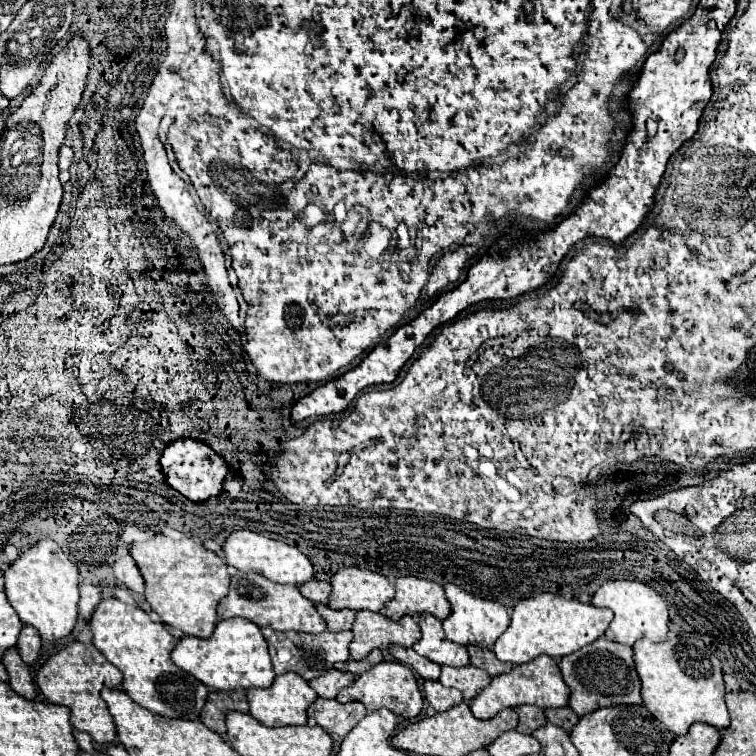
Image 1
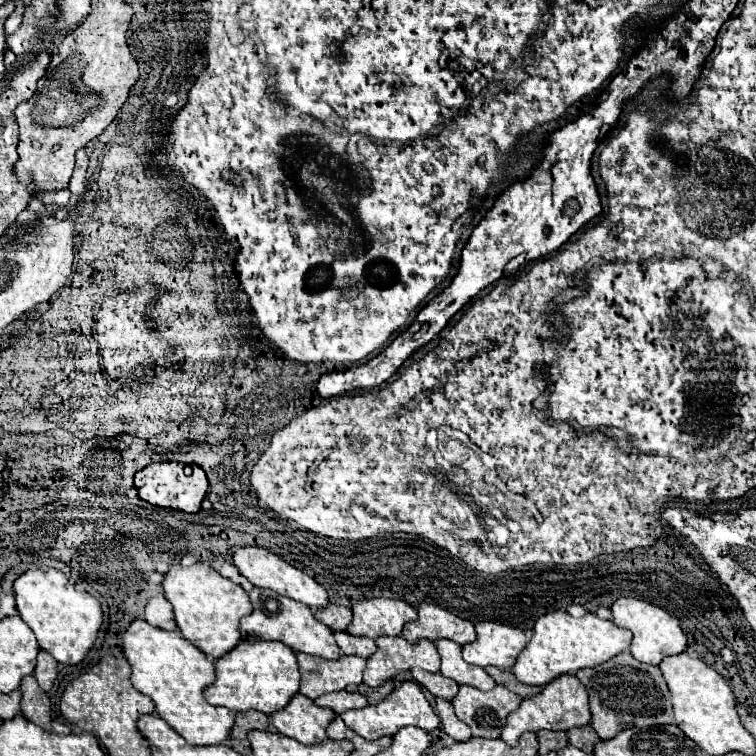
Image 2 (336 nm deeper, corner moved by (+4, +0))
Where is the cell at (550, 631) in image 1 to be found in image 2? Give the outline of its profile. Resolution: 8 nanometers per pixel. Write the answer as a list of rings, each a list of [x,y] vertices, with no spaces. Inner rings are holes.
[[[555,610],[543,614],[535,626],[533,636],[517,656],[511,672],[523,684],[545,686],[549,680],[561,674],[575,674],[581,668],[597,666],[605,660],[611,660],[619,652],[627,650],[631,644],[631,632],[615,626],[611,620],[601,620],[597,614],[585,614],[581,618],[573,618],[565,610]]]

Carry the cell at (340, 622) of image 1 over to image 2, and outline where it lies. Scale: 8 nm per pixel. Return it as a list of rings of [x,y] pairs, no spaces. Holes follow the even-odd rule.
[[[333,632],[339,648],[343,654],[355,654],[355,656],[371,656],[375,652],[375,640],[367,636],[353,636],[349,632]]]

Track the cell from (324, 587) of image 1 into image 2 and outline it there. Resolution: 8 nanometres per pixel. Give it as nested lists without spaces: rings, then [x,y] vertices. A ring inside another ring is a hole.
[[[327,604],[319,610],[313,610],[315,618],[323,624],[327,624],[331,630],[345,630],[351,620],[351,610],[347,606],[337,606],[337,604]]]

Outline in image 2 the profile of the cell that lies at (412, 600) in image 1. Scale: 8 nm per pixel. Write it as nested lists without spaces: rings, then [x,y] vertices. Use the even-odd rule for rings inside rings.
[[[421,602],[417,608],[417,620],[407,622],[403,626],[401,636],[407,642],[417,642],[421,638],[437,640],[437,638],[449,638],[457,644],[473,642],[473,624],[469,620],[463,620],[431,602]]]

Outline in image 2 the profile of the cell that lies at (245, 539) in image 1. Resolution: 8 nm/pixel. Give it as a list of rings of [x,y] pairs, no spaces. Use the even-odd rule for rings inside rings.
[[[243,546],[239,548],[235,554],[233,554],[233,562],[235,566],[239,568],[239,572],[253,584],[253,586],[259,586],[259,588],[269,588],[277,594],[283,594],[283,596],[289,596],[297,602],[303,602],[305,606],[317,610],[317,608],[323,608],[327,604],[327,592],[321,588],[321,584],[317,584],[311,576],[307,576],[305,572],[297,570],[295,566],[287,564],[281,556],[265,550],[265,548],[259,548],[259,546]]]

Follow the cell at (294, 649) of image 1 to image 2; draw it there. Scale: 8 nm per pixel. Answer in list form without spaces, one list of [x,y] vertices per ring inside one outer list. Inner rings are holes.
[[[297,652],[295,656],[301,674],[299,692],[311,700],[327,692],[343,690],[347,684],[363,682],[365,660],[361,656],[343,654],[339,660],[325,660],[301,652]]]

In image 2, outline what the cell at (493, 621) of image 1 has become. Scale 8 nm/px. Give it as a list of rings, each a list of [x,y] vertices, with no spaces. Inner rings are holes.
[[[475,622],[475,632],[477,638],[461,646],[465,662],[475,666],[491,664],[499,668],[511,668],[521,648],[527,644],[523,630],[501,622]]]

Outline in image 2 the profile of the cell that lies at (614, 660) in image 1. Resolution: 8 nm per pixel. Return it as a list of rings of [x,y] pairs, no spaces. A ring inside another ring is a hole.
[[[621,652],[599,666],[583,668],[575,676],[587,688],[589,694],[589,708],[591,708],[589,724],[603,740],[613,738],[617,732],[621,732],[621,728],[631,726],[647,728],[655,724],[673,722],[669,690],[661,676],[661,670],[657,666],[635,660],[629,652]]]

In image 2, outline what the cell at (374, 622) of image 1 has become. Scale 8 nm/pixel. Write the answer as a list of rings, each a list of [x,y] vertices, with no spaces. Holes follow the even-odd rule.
[[[401,636],[375,638],[377,650],[367,658],[363,670],[363,682],[367,686],[383,684],[385,680],[419,666],[427,672],[439,672],[439,654],[431,640],[419,640],[415,644]]]

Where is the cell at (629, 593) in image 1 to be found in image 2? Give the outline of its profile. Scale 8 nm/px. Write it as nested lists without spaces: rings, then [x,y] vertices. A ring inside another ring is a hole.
[[[617,598],[611,606],[613,612],[613,622],[621,628],[627,628],[633,632],[633,640],[631,640],[631,654],[645,664],[659,664],[663,656],[671,656],[671,654],[681,654],[687,648],[687,638],[683,634],[683,630],[679,628],[677,618],[673,618],[669,612],[665,612],[659,606],[653,606],[645,600],[639,598]]]

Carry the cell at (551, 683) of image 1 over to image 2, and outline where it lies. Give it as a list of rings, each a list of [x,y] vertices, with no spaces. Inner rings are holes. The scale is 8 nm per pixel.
[[[563,674],[555,680],[551,680],[549,684],[545,684],[541,688],[541,692],[533,698],[527,698],[527,700],[521,700],[519,708],[513,710],[509,716],[507,716],[507,722],[501,730],[501,740],[507,742],[509,746],[517,744],[519,736],[523,732],[537,732],[541,728],[547,728],[547,730],[569,730],[573,726],[585,726],[589,724],[589,718],[591,718],[591,712],[589,712],[589,704],[587,704],[587,692],[583,688],[583,684],[573,676],[573,674]]]

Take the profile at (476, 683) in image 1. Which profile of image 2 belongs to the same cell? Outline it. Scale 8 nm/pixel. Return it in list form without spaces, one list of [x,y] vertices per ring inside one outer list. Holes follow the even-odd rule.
[[[463,684],[451,700],[455,714],[471,728],[473,736],[479,738],[499,738],[501,728],[505,726],[505,716],[517,708],[519,702],[521,698],[501,684],[489,692]]]

